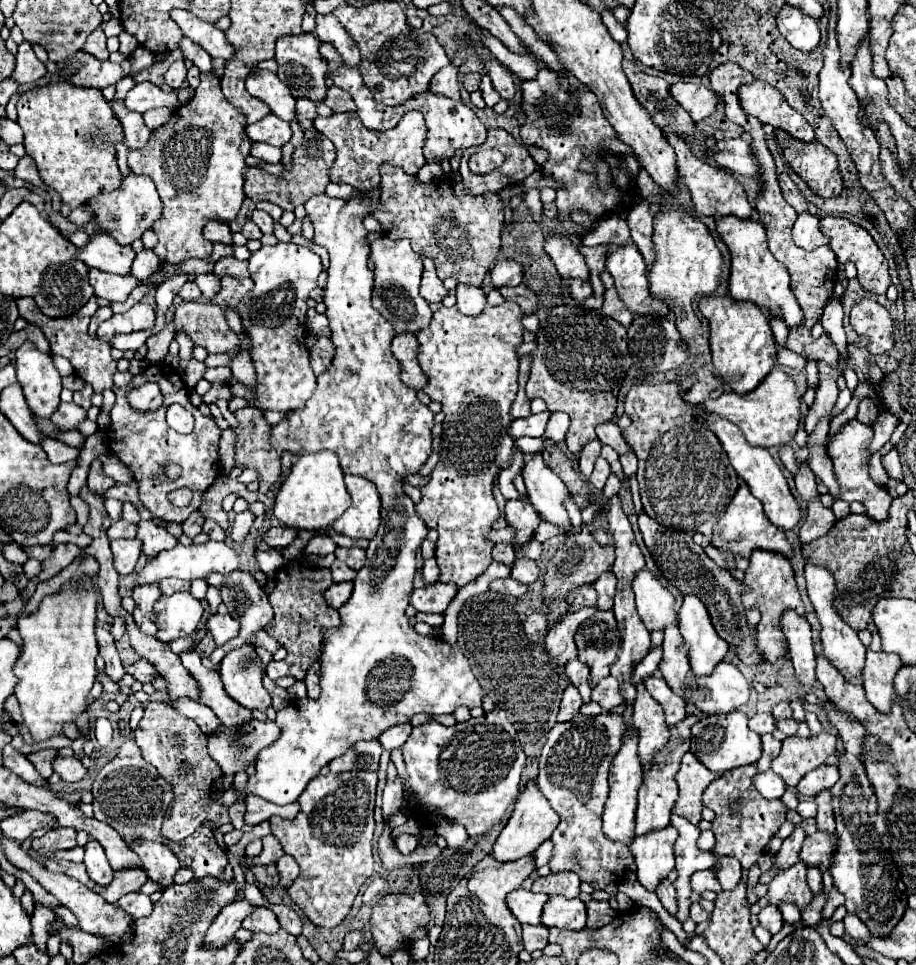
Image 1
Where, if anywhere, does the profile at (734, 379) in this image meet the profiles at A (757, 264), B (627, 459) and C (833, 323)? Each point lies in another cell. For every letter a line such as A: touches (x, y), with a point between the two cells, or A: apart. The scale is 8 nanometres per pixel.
A: touches (751, 303)
B: apart
C: apart

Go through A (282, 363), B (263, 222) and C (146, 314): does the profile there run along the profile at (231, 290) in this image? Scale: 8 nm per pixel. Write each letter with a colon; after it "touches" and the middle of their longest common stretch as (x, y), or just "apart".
A: touches (248, 293)
B: apart
C: apart

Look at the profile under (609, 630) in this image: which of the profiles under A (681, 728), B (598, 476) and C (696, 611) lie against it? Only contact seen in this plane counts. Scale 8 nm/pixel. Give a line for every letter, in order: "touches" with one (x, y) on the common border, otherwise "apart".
A: apart
B: apart
C: apart

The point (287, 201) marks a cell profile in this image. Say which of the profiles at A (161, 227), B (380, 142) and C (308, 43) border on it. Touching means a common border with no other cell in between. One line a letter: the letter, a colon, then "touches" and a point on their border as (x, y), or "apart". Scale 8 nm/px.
A: touches (244, 183)
B: touches (329, 141)
C: touches (308, 97)

